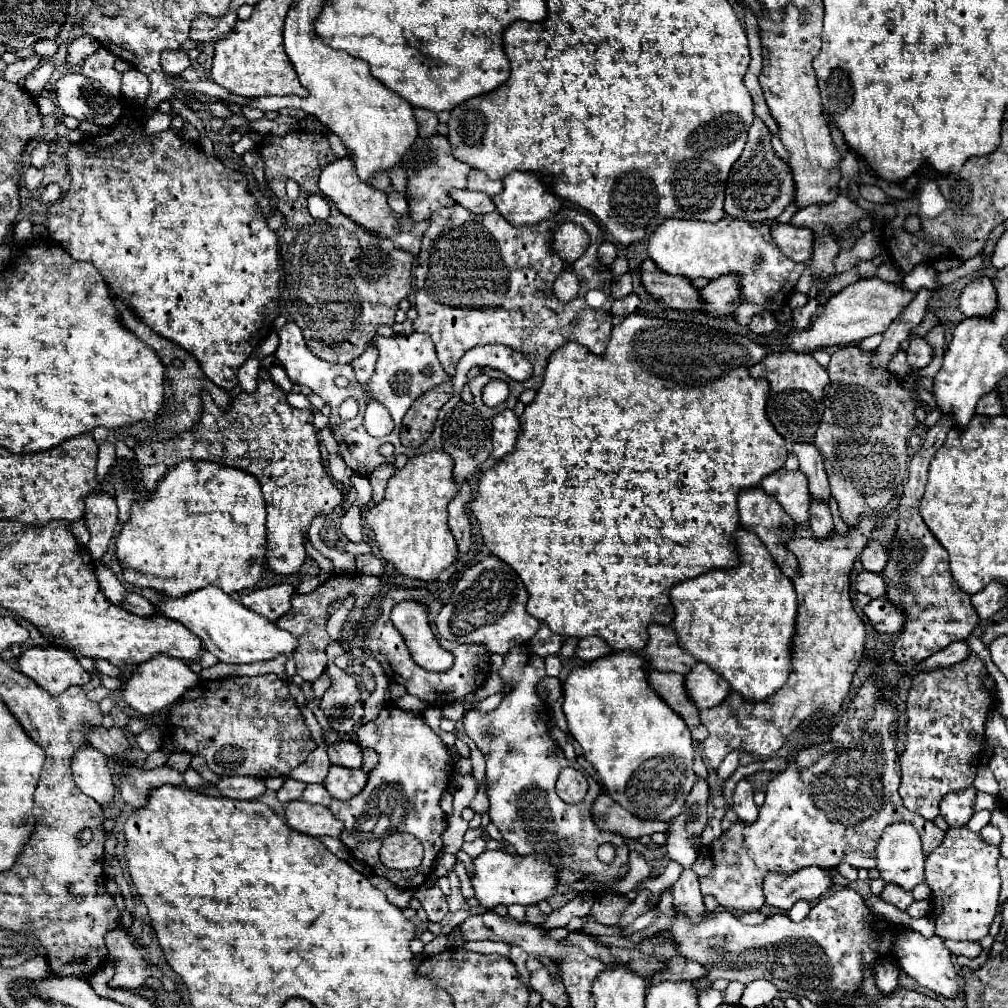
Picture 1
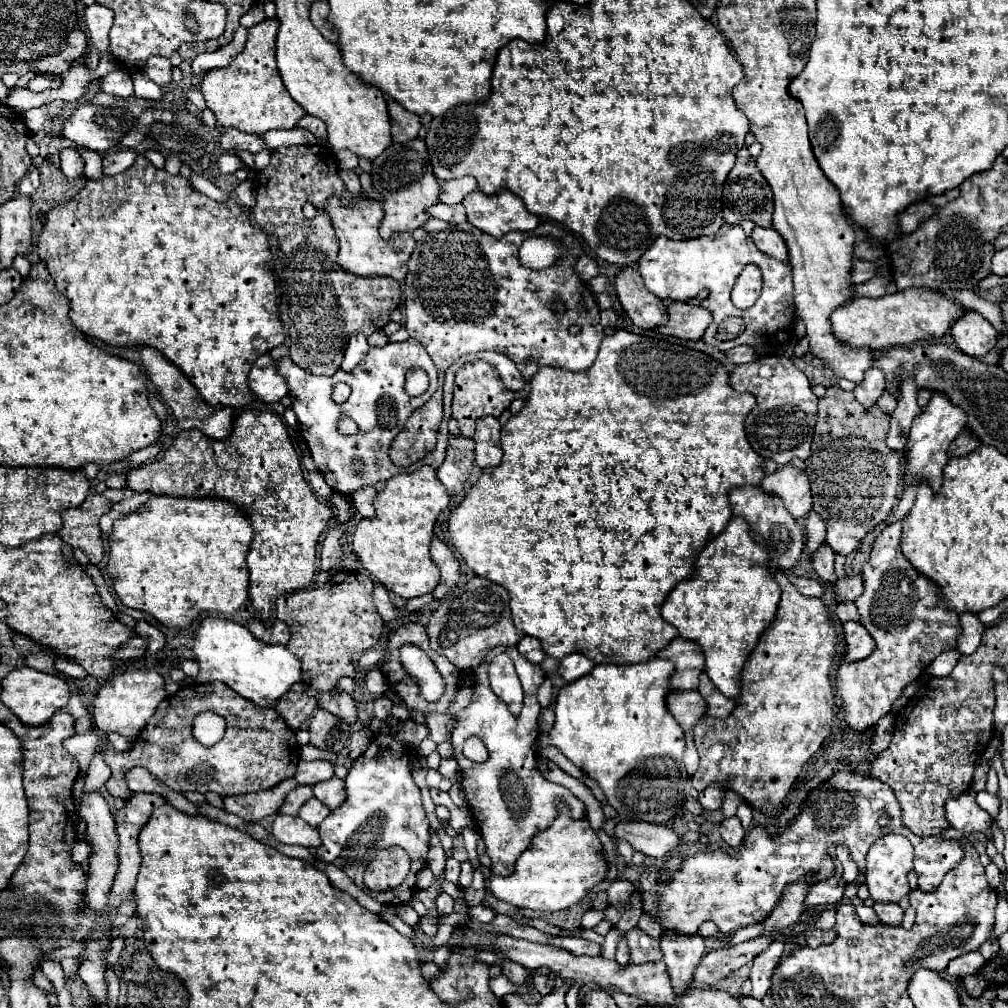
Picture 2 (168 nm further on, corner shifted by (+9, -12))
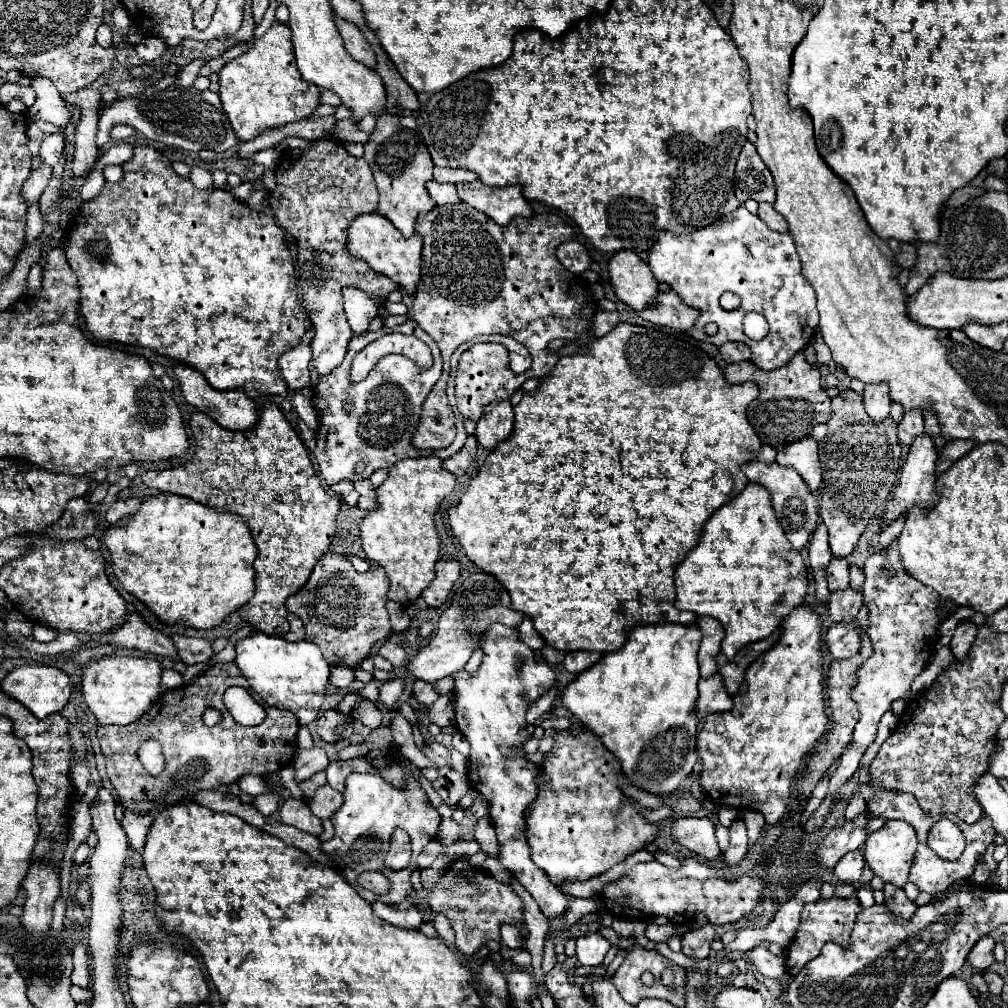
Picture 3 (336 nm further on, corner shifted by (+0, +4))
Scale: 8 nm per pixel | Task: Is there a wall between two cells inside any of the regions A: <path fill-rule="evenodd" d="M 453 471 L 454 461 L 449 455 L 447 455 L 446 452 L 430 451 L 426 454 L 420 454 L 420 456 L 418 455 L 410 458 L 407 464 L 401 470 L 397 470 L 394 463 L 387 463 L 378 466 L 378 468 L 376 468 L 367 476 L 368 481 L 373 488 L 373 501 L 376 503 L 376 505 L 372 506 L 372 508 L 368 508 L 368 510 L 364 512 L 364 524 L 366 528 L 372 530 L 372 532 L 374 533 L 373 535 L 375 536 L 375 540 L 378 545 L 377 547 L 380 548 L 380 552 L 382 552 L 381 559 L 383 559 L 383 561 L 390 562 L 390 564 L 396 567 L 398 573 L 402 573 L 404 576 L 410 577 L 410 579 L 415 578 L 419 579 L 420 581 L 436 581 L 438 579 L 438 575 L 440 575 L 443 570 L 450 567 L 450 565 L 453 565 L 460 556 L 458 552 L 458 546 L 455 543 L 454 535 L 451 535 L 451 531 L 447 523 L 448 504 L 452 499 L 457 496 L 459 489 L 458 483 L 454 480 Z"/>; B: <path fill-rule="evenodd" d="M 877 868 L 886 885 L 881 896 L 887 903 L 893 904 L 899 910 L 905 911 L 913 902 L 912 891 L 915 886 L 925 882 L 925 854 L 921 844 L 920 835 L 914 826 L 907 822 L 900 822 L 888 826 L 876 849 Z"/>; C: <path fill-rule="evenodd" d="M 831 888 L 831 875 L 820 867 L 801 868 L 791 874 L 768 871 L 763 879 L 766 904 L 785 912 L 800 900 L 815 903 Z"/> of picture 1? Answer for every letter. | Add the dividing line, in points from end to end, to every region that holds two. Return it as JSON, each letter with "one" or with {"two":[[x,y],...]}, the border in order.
{"A":{"two":[[396,468],[387,479],[384,497],[376,503]]},"B":{"two":[[886,883],[892,882],[910,891]]},"C":"one"}

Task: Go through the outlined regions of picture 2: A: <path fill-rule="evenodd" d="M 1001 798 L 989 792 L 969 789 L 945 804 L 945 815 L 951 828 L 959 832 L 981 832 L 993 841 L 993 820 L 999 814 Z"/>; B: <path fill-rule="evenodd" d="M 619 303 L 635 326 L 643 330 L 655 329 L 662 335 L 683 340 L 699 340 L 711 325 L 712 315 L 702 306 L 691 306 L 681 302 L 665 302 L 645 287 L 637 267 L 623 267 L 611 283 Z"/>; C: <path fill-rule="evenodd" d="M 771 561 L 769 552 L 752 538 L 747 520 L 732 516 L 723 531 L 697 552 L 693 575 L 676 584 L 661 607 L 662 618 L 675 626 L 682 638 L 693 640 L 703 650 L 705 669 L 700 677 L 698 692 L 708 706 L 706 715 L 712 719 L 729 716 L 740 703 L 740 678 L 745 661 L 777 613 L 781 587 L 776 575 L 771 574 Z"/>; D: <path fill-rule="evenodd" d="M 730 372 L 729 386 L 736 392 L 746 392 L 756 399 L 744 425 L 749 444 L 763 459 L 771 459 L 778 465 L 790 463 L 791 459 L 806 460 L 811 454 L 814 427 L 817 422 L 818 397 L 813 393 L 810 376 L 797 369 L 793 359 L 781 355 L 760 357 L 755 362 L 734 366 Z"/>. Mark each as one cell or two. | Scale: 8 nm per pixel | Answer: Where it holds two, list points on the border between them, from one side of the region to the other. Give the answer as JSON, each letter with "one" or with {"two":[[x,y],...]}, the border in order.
{"A":{"two":[[978,792],[975,797],[976,802],[993,818]]},"B":{"two":[[667,304],[667,319],[655,329]]},"C":{"two":[[704,673],[724,695],[738,698]]},"D":"one"}

